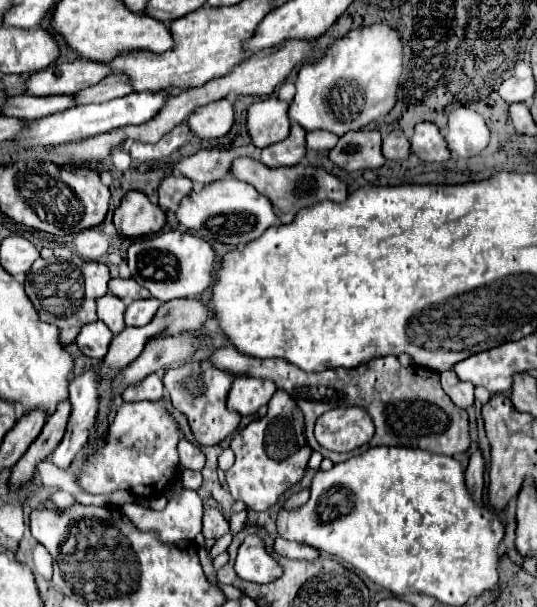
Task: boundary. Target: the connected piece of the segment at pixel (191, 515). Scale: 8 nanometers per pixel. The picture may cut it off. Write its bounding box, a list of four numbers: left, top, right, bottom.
[122,491,202,543]

